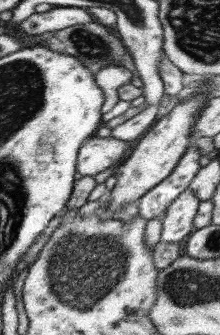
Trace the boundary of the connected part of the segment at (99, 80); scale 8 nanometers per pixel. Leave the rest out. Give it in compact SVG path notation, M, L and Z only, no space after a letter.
M108 65L102 67L95 75L95 85L101 90L103 103L101 113L107 113L109 109L119 101L117 88L130 81L132 73L124 67L118 65Z

